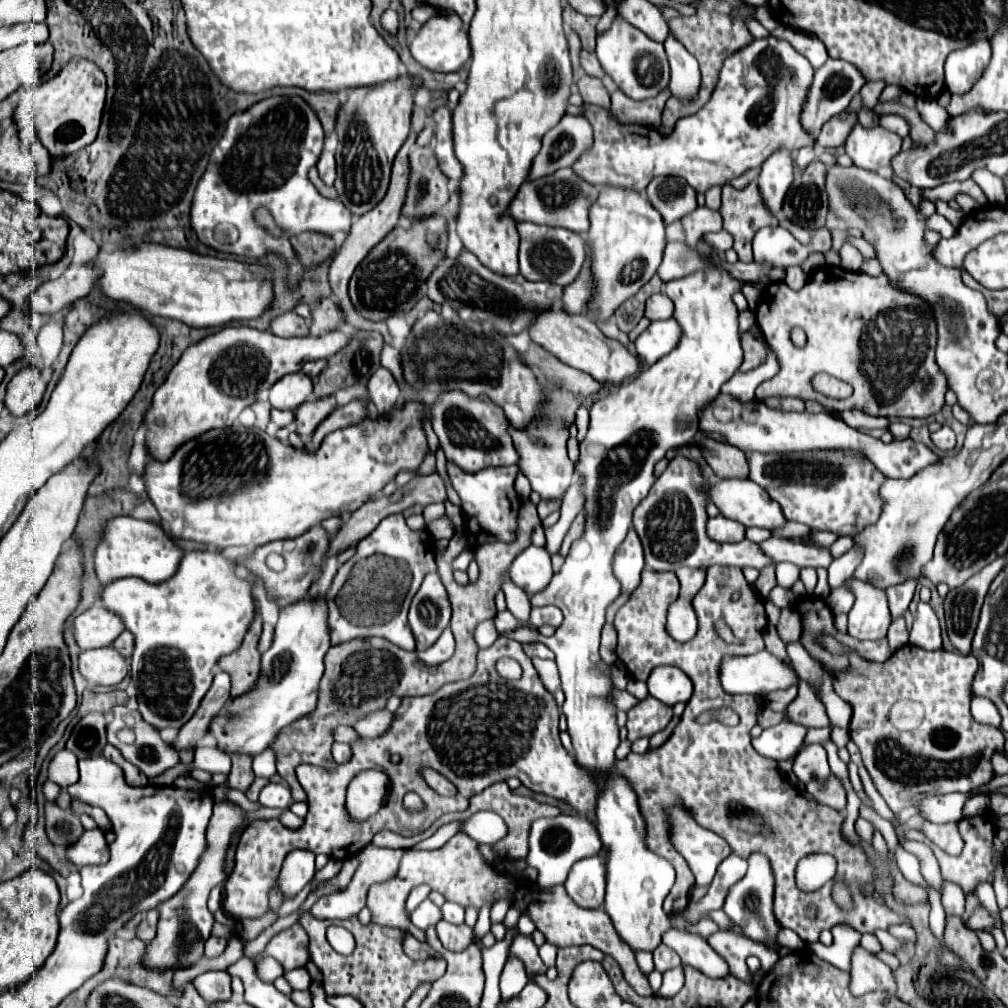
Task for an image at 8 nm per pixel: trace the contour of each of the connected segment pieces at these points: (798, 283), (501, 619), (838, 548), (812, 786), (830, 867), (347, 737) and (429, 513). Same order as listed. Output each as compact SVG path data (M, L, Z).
M790 267L790 269L786 269L786 279L784 279L784 283L786 283L790 289L800 291L806 281L808 281L808 275L806 275L800 267Z
M510 611L498 613L496 619L494 619L494 625L496 625L498 633L504 633L504 631L510 631L510 629L516 629L516 627L518 627L518 623L516 623L516 619L512 617Z
M841 536L836 539L836 543L832 545L832 555L838 557L840 553L844 553L846 549L850 549L854 545L854 539L850 536Z
M830 773L830 777L826 781L810 781L806 783L806 791L812 793L820 803L836 809L836 811L844 811L846 809L846 789L842 785L842 781Z
M806 855L796 867L796 885L800 891L818 891L822 883L834 879L836 859L832 855Z
M336 727L334 729L334 735L336 735L336 741L356 741L356 739L362 739L352 727Z
M432 503L432 505L428 505L423 511L426 527L430 524L430 521L440 519L442 515L444 515L444 505L442 505L442 503Z

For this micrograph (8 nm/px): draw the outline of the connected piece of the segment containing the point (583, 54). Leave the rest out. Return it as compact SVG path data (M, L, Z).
M582 49L582 51L580 51L580 65L584 67L584 71L586 71L588 75L598 77L598 79L604 79L602 67L600 67L600 63L598 63L598 59L596 59L594 53L588 53L588 51Z

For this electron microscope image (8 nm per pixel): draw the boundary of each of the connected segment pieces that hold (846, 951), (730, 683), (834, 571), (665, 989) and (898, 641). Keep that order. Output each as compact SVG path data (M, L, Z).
M834 925L830 931L834 935L832 947L820 947L822 951L816 951L816 955L824 957L828 963L834 963L838 969L848 971L850 955L854 947L860 943L860 933L854 931L850 925Z
M760 651L748 657L726 657L722 661L720 679L724 691L732 695L766 695L776 689L798 685L798 675L790 661L782 661L768 651Z
M854 545L850 551L846 551L844 555L840 555L838 559L832 561L832 565L828 567L828 581L830 581L832 589L840 587L844 583L844 579L852 577L852 573L856 571L856 567L862 561L862 555L864 555L864 549Z
M674 967L674 969L668 969L664 973L664 983L662 987L658 989L658 997L674 997L684 985L684 973L682 973L682 967Z
M904 617L892 619L890 629L888 629L888 641L890 641L892 651L896 651L898 647L908 643L908 629L906 629L906 623L904 623Z

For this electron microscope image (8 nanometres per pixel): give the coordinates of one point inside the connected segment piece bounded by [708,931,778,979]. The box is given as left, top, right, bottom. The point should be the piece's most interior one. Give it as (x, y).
(733, 948)

